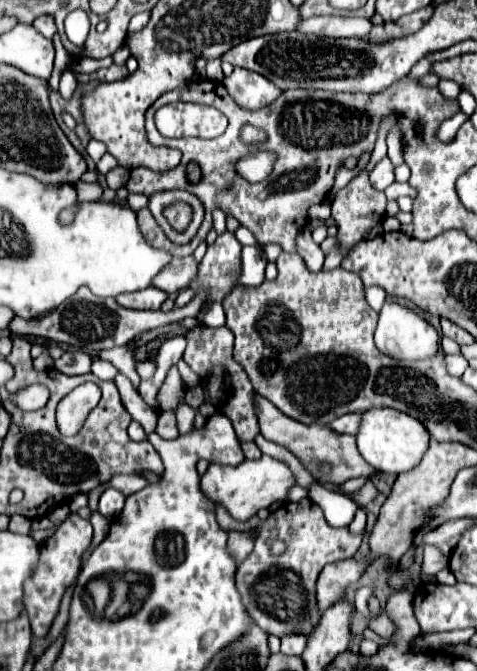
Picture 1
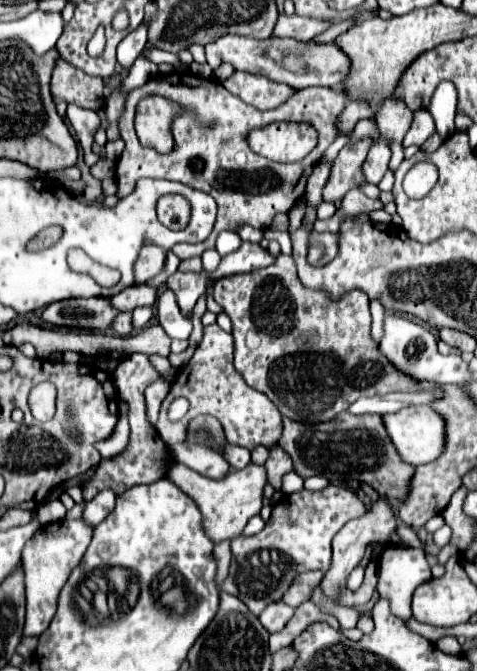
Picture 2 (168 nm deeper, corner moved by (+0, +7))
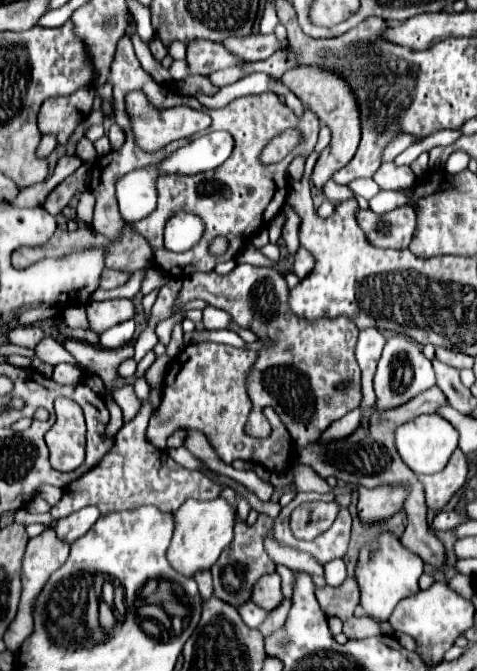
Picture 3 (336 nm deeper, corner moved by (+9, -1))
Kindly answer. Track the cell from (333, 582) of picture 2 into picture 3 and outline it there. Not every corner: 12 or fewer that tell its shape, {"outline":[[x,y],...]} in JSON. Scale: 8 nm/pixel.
{"outline":[[360,487],[362,525],[388,521],[402,509],[402,487]]}

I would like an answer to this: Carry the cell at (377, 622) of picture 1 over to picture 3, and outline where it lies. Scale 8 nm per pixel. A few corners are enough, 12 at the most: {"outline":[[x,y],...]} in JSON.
{"outline":[[350,617],[342,633],[348,639],[364,639],[380,633],[372,617]]}

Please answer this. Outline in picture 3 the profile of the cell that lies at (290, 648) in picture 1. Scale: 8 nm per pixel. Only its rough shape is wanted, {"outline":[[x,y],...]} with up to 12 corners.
{"outline":[[248,601],[240,611],[242,621],[252,629],[264,623],[268,611]]}

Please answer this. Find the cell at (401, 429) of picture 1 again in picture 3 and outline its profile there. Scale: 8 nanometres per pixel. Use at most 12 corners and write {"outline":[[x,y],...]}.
{"outline":[[440,415],[394,429],[402,461],[416,475],[446,467],[458,431]]}

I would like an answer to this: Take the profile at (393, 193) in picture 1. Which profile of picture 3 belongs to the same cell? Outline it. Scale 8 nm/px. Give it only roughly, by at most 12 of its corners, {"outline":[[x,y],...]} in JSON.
{"outline":[[384,163],[374,175],[382,191],[408,191],[410,167]]}

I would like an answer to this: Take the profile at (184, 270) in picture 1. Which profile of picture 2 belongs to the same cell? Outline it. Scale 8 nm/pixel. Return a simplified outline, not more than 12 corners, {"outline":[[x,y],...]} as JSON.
{"outline":[[143,245],[133,267],[135,283],[157,275],[165,251]]}

